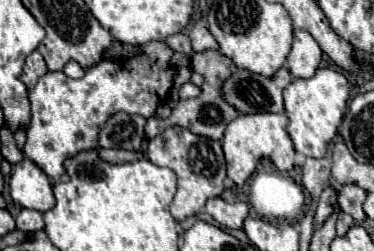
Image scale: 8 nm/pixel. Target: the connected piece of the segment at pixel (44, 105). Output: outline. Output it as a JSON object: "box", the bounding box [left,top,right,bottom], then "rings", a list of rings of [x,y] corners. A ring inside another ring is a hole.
{"box":[22,41,174,181],"rings":[[[158,41],[142,45],[140,49],[140,55],[134,59],[102,61],[94,65],[82,79],[70,79],[60,71],[50,71],[36,83],[34,89],[28,91],[32,117],[22,151],[52,181],[66,179],[62,169],[66,157],[98,145],[98,131],[110,115],[126,111],[148,119],[160,103],[168,101],[174,77],[174,69],[170,67],[172,49]]]}

